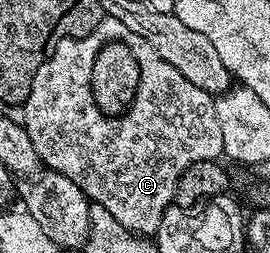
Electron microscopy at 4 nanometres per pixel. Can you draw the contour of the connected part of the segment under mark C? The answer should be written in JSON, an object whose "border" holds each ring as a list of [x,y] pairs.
{"border":[[[110,17],[101,20],[97,29],[93,29],[93,33],[80,39],[66,39],[53,48],[41,69],[37,69],[37,77],[33,77],[29,97],[26,103],[22,104],[22,109],[25,113],[25,121],[22,124],[29,133],[29,141],[33,141],[33,149],[37,149],[40,164],[46,170],[69,177],[69,181],[73,181],[73,185],[81,188],[94,206],[109,209],[109,213],[113,213],[113,217],[117,217],[117,221],[121,221],[125,229],[144,237],[154,236],[159,230],[163,212],[174,204],[177,181],[181,173],[185,173],[185,169],[189,169],[189,165],[197,161],[218,160],[223,155],[221,125],[217,125],[217,109],[213,96],[205,89],[197,89],[193,81],[185,81],[185,77],[181,77],[181,73],[173,69],[173,65],[169,65],[169,61],[165,61],[161,53],[157,53],[157,49],[149,45],[149,41],[145,41],[145,37],[137,37],[133,29],[121,25],[121,21]]]}

